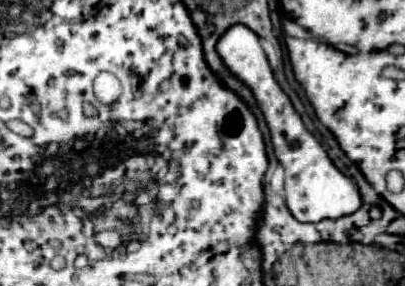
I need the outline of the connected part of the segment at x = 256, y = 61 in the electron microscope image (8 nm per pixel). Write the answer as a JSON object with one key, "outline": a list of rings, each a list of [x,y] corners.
{"outline":[[[232,26],[228,34],[220,38],[216,50],[232,74],[236,74],[252,88],[256,102],[268,122],[276,158],[286,172],[284,198],[292,216],[300,222],[320,222],[326,218],[340,218],[356,212],[362,206],[358,186],[332,164],[320,142],[304,128],[298,112],[292,108],[290,98],[274,80],[268,58],[260,46],[260,38],[246,26]]]}

